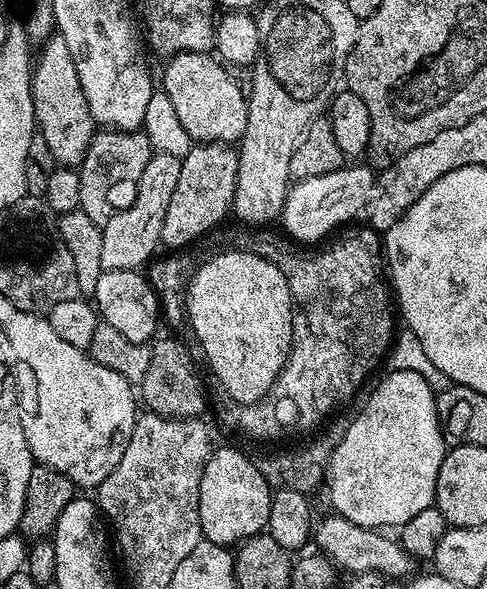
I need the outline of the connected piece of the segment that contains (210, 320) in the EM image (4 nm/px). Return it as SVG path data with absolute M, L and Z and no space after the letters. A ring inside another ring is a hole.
M242 250L221 251L215 253L215 255L215 258L208 259L202 267L199 265L195 269L194 275L190 277L190 286L186 290L186 309L184 314L185 317L190 317L190 326L194 329L194 334L198 337L198 342L202 345L203 352L206 353L206 362L210 365L211 372L218 377L219 384L226 389L227 396L231 398L229 401L234 404L258 402L269 394L274 382L280 376L280 372L286 367L286 357L290 355L290 345L294 335L293 296L290 295L288 281L285 280L284 273L280 272L280 268L276 268L276 264L270 263L268 259Z

